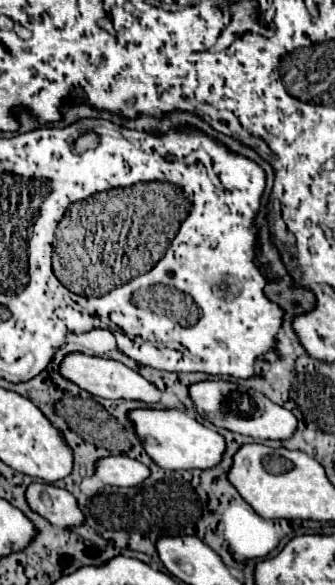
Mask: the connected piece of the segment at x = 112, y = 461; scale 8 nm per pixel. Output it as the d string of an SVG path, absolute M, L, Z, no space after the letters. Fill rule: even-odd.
M100 458L96 462L96 476L110 486L138 486L150 476L150 468L132 458Z

